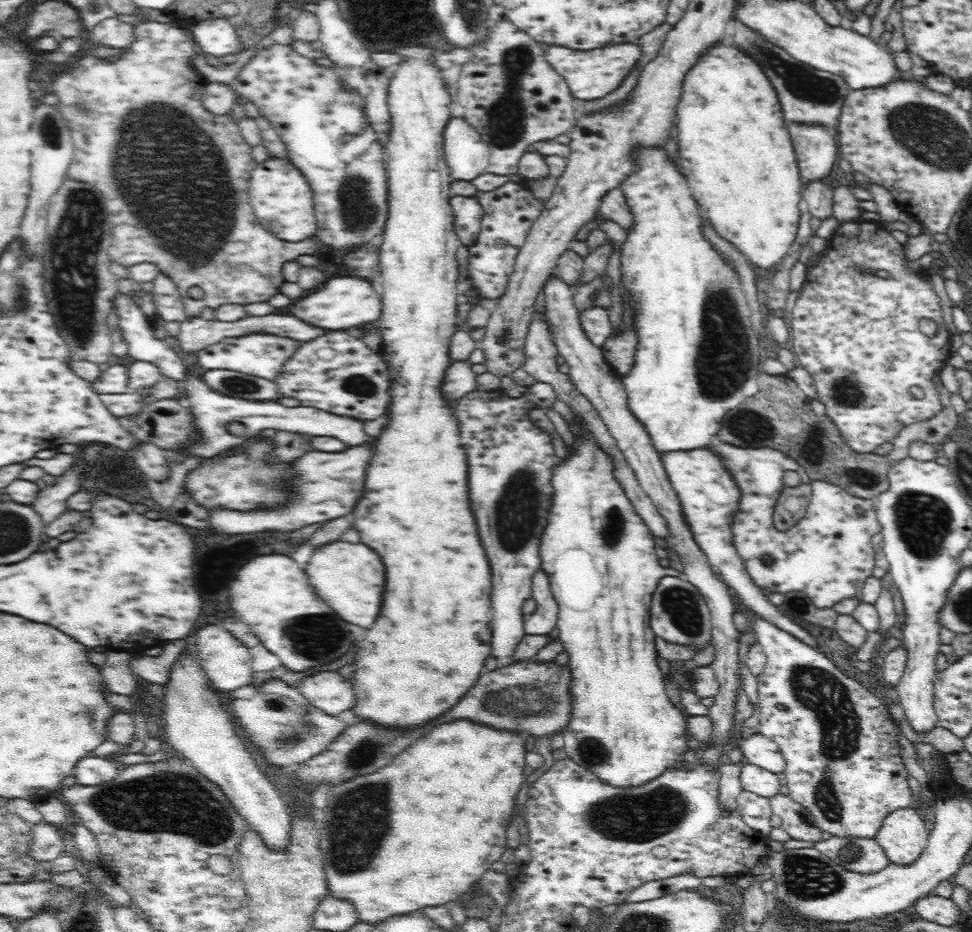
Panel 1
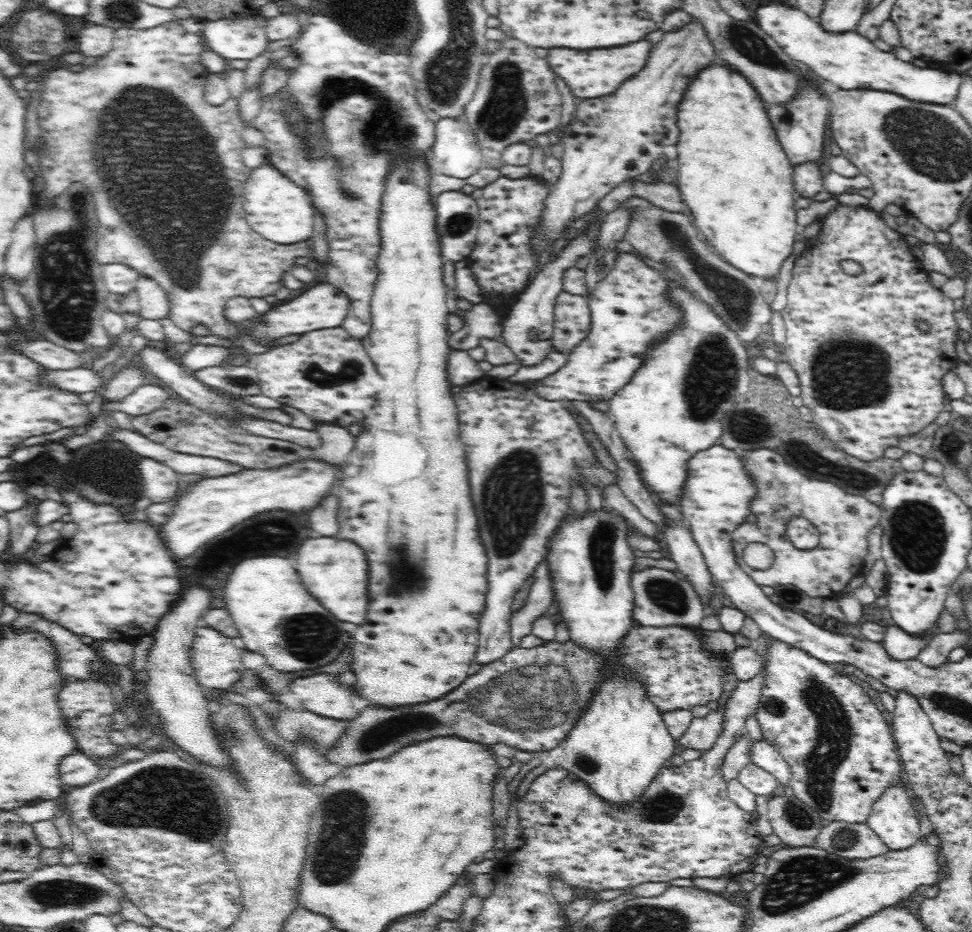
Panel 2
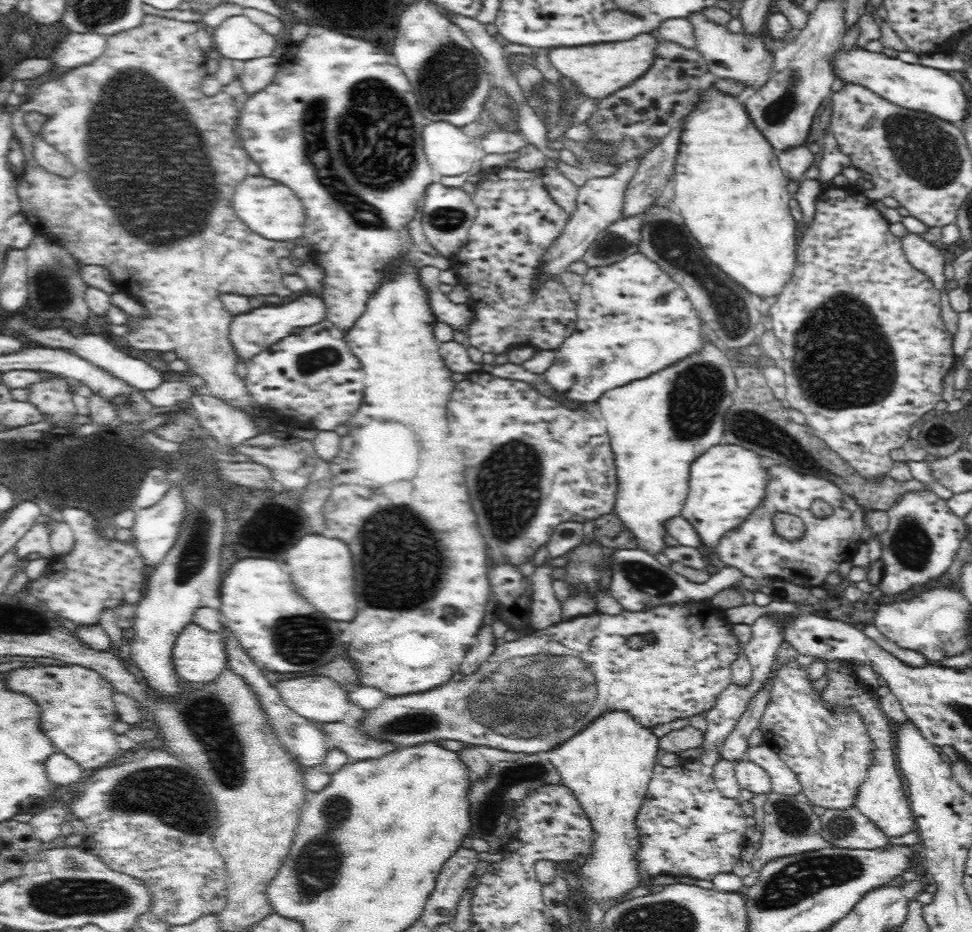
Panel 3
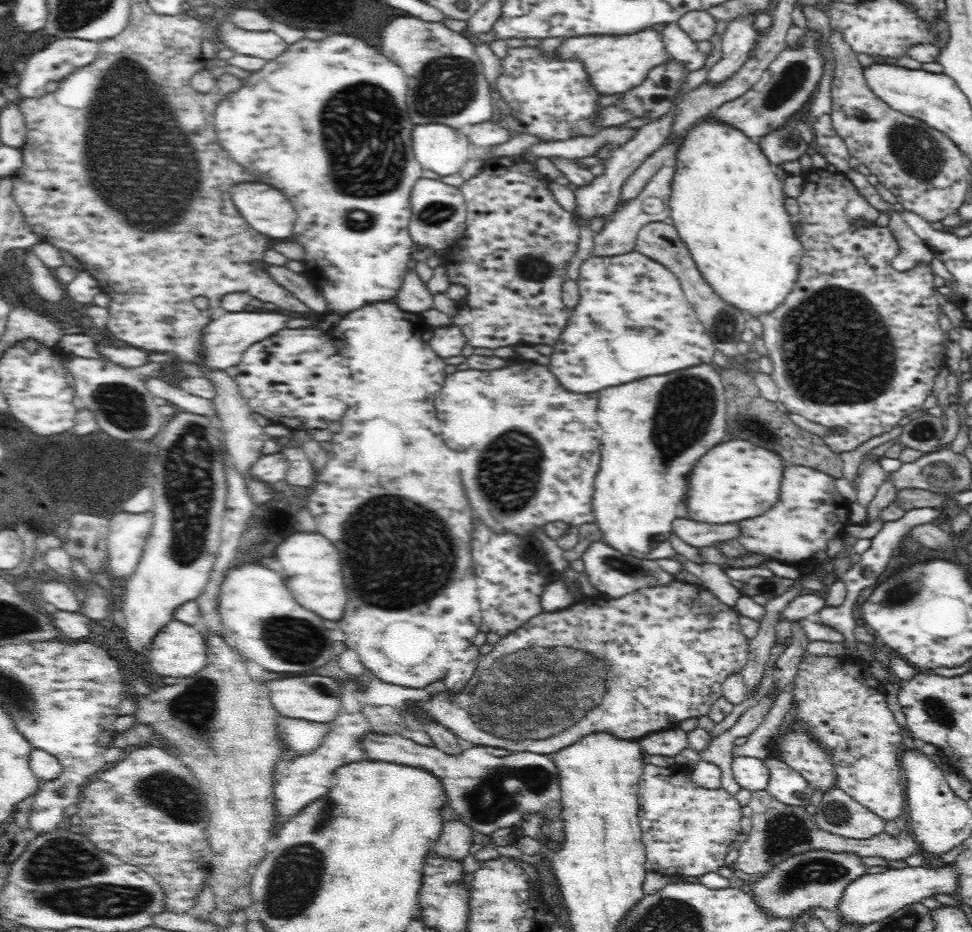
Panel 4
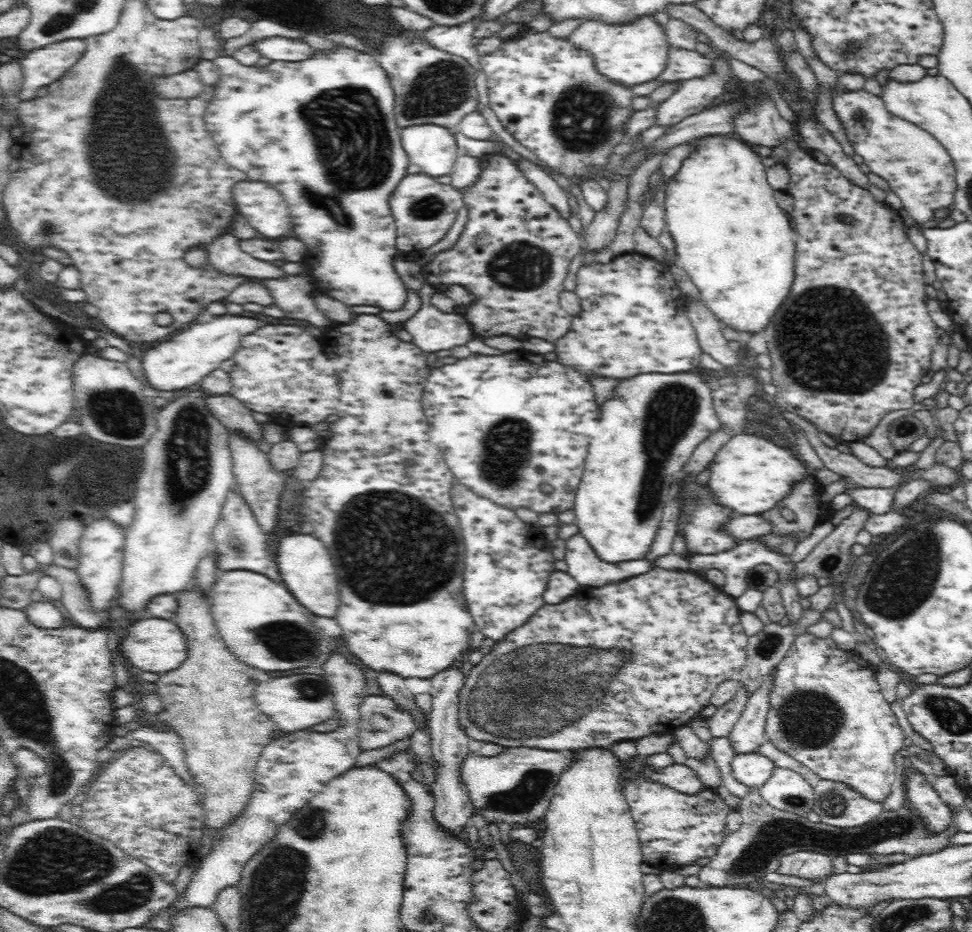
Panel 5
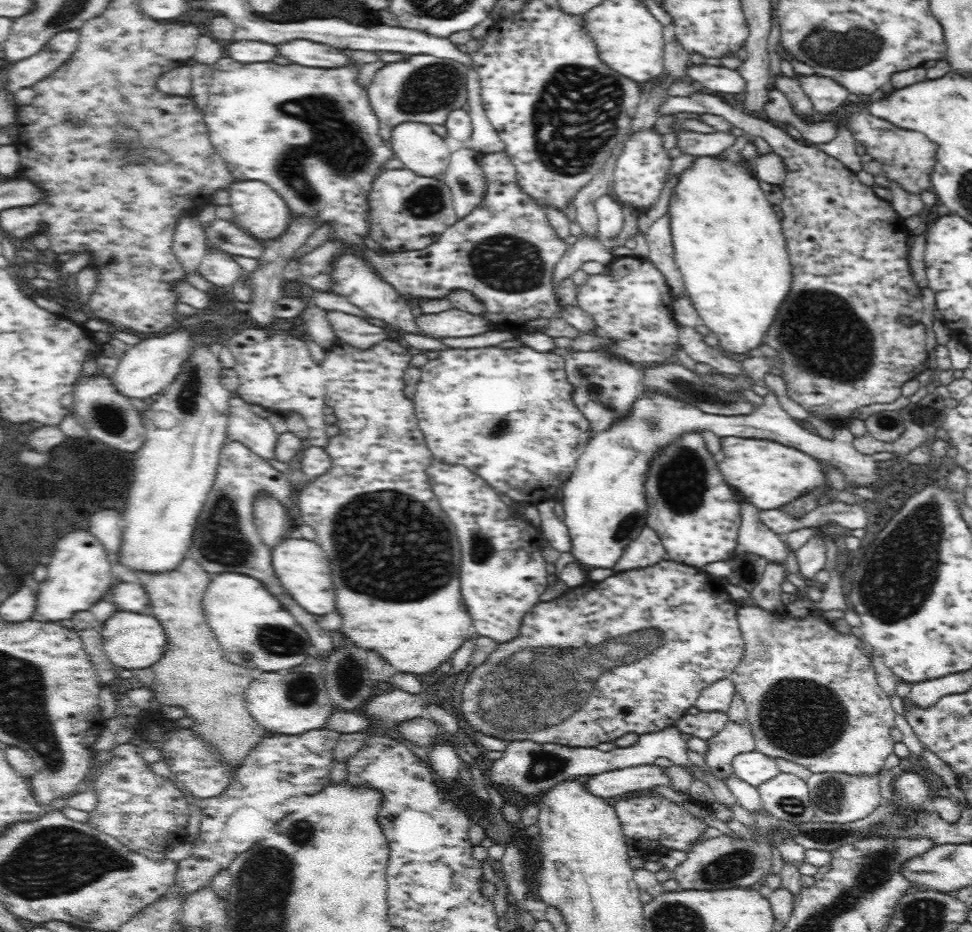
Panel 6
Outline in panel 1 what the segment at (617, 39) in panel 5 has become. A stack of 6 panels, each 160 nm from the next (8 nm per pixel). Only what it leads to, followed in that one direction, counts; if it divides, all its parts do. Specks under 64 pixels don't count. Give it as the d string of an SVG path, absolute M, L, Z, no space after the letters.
M612 44L608 48L596 48L596 50L586 50L586 52L550 45L545 50L544 58L560 76L566 78L574 100L583 102L604 98L612 90L616 90L630 70L634 68L634 64L640 60L640 56L642 52L634 44Z

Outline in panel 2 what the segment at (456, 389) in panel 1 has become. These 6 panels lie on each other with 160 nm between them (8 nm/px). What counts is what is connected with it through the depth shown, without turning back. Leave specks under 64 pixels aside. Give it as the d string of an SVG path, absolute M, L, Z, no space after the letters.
M451 349L447 360L447 375L452 386L464 388L484 374L486 373L480 369L478 361L472 359L468 351Z

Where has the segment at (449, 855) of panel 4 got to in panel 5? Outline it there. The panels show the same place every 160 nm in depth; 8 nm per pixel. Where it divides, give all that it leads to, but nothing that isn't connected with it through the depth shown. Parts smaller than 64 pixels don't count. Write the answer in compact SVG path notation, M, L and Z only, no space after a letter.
M452 665L430 678L432 687L429 694L432 695L433 705L428 711L432 755L439 765L435 772L436 781L433 785L433 799L435 800L433 814L436 821L442 825L442 828L450 829L456 835L465 831L472 824L470 820L473 816L472 801L468 797L466 785L460 779L460 766L470 754L470 748L468 747L469 736L458 725L459 695L465 686L466 680L466 674L460 669L460 666Z

